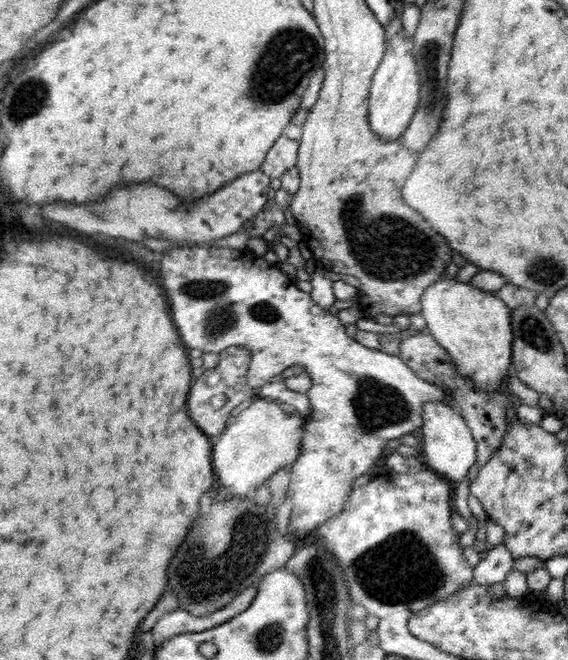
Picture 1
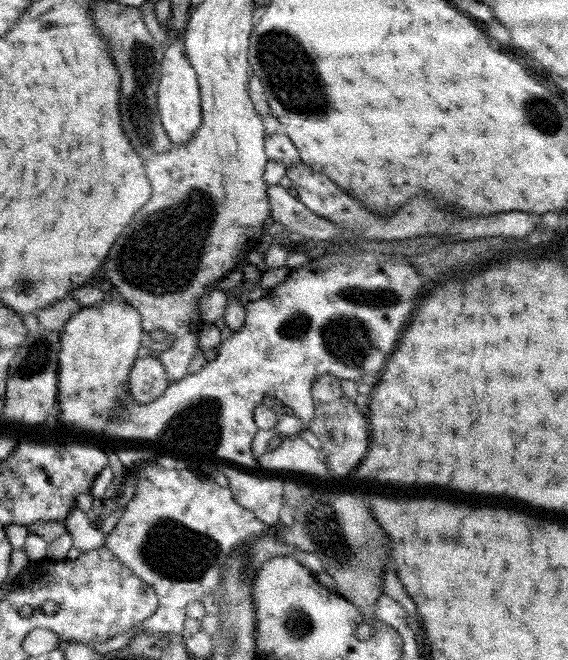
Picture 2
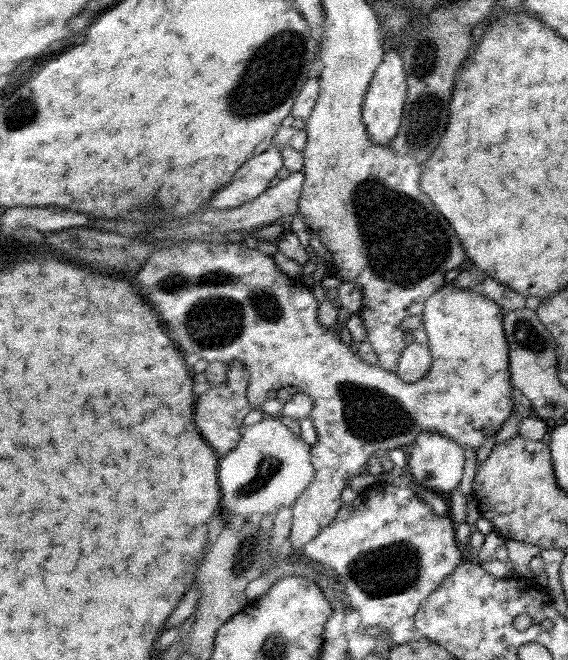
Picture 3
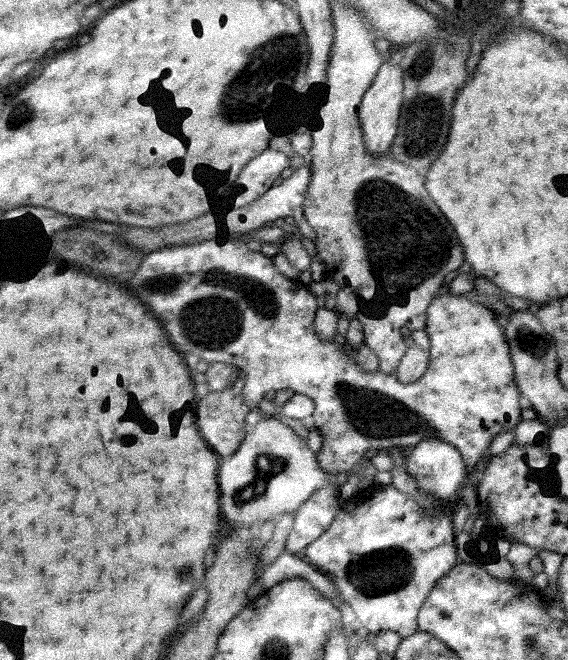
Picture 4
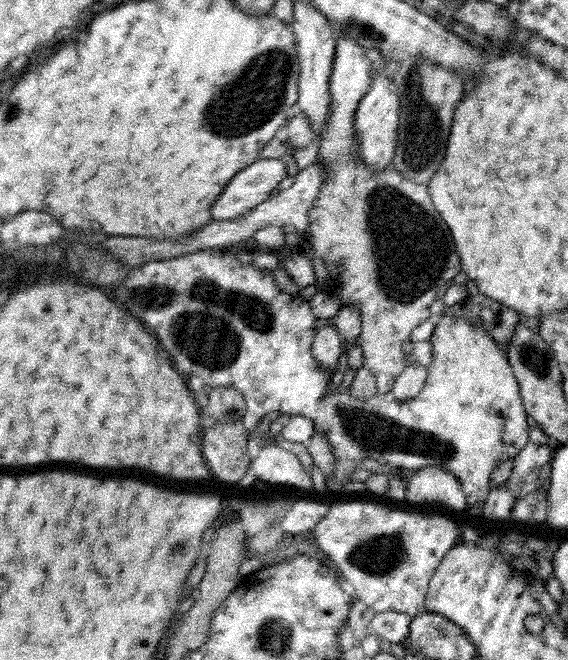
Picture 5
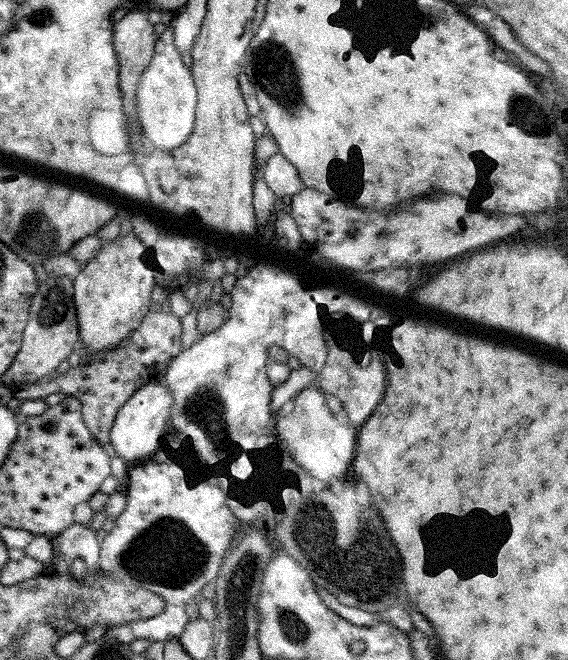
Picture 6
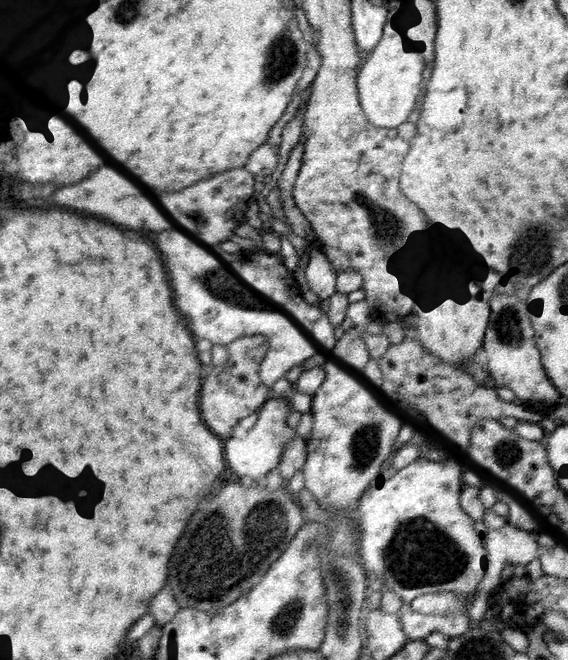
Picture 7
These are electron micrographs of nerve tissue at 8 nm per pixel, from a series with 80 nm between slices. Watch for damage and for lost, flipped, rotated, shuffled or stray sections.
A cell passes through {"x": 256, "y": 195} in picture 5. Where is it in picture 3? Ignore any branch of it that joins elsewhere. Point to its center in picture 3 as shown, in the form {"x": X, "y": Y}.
{"x": 252, "y": 179}

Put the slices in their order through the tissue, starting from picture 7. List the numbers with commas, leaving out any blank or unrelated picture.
7, 6, 1, 2, 3, 4, 5

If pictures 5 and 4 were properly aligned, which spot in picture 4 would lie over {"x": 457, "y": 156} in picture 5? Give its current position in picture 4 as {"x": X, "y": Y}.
{"x": 460, "y": 151}

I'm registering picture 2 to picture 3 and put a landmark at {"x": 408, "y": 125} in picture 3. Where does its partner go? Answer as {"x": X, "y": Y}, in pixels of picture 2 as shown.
{"x": 158, "y": 131}

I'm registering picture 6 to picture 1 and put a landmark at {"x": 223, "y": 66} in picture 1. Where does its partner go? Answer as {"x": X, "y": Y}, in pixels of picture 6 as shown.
{"x": 337, "y": 89}

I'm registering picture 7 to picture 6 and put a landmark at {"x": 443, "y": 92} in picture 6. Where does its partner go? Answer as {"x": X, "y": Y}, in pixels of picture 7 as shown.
{"x": 108, "y": 90}

